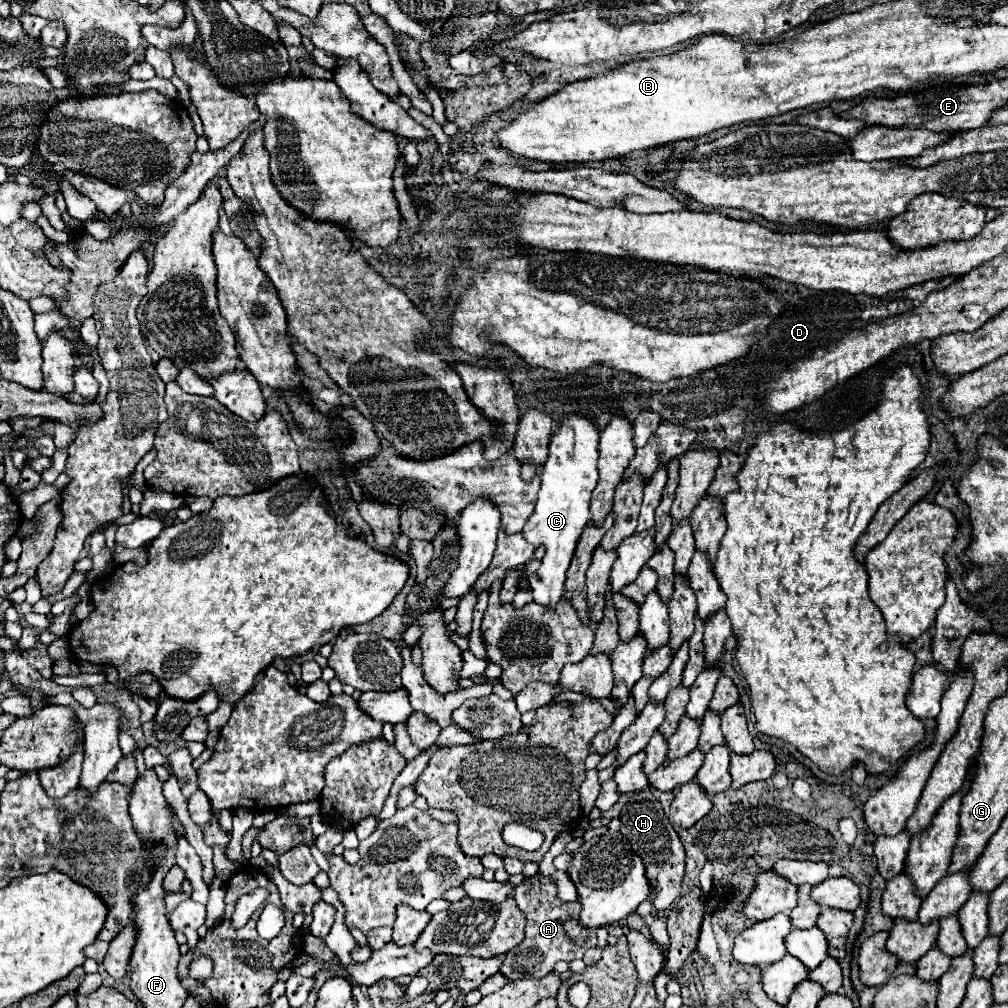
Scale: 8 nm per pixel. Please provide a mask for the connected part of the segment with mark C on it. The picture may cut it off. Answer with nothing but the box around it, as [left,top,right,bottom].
[523,414,599,606]

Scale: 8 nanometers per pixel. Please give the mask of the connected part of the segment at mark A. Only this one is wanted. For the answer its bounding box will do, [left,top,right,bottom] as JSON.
[499,874,597,980]

